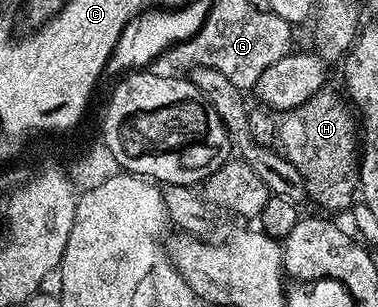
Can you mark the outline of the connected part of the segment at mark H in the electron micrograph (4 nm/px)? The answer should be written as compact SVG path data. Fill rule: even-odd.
M332 88L317 91L305 104L292 110L282 111L277 118L277 146L284 158L290 160L293 168L301 172L304 183L315 189L315 198L329 210L343 210L357 198L359 185L359 160L361 157L361 138L357 133L357 118L348 99Z

